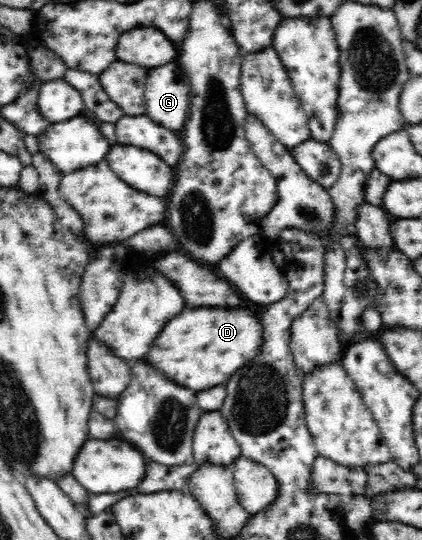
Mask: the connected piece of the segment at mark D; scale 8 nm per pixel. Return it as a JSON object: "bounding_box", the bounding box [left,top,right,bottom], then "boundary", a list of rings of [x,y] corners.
{"bounding_box":[146,308,263,391],"boundary":[[[196,308],[196,310],[186,310],[178,314],[170,324],[164,326],[164,330],[158,334],[156,344],[152,344],[150,352],[146,354],[146,360],[154,364],[162,374],[166,374],[170,380],[174,380],[180,386],[186,386],[190,390],[202,391],[224,384],[230,380],[230,376],[240,368],[248,364],[260,351],[263,345],[263,324],[261,318],[258,318],[258,312],[250,312],[244,308]]]}

